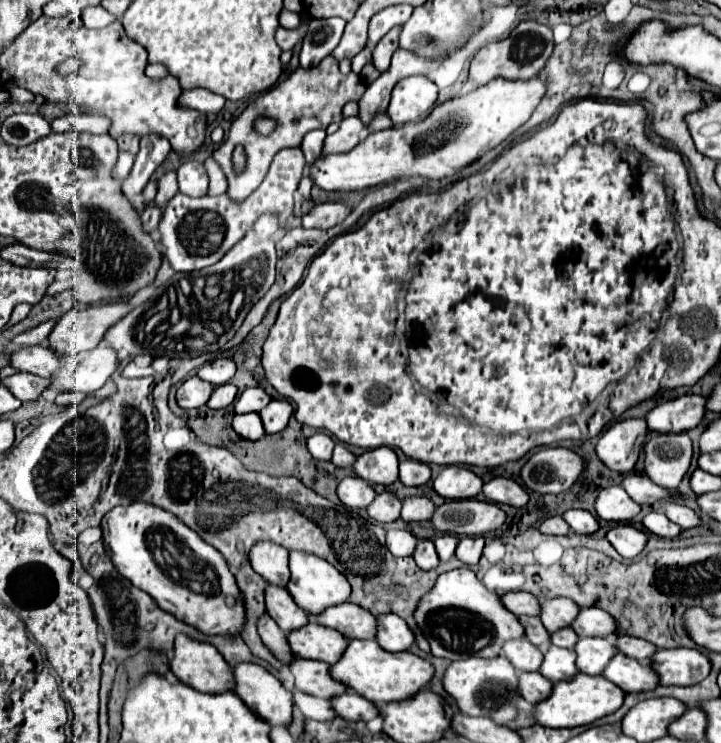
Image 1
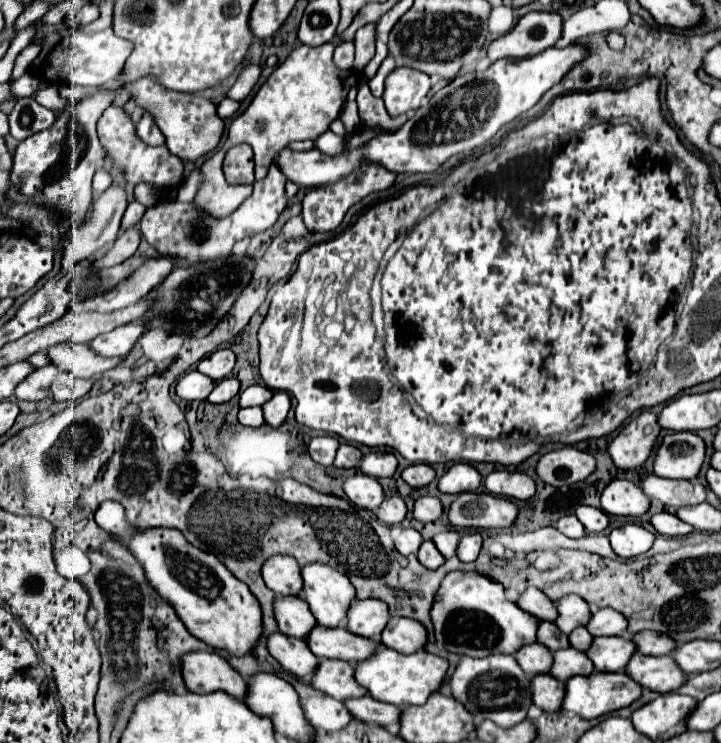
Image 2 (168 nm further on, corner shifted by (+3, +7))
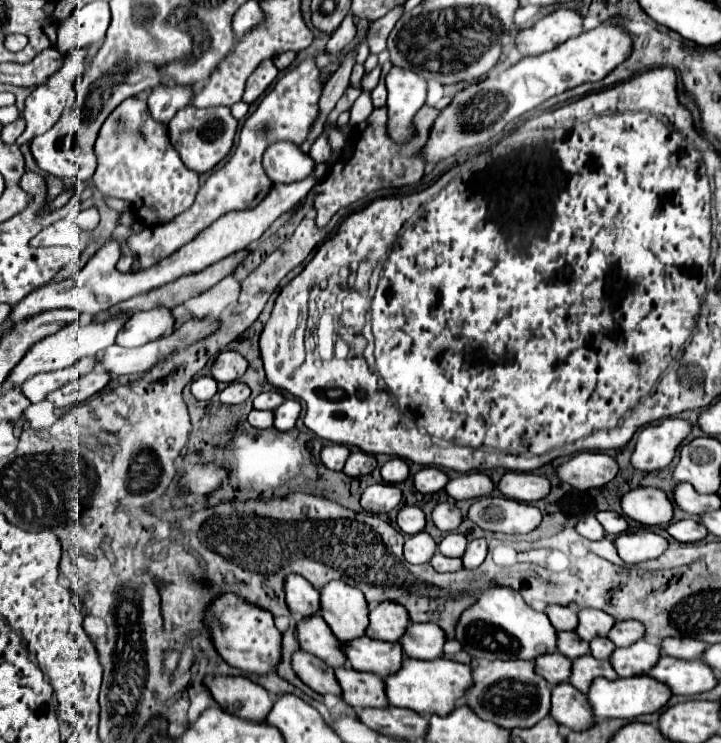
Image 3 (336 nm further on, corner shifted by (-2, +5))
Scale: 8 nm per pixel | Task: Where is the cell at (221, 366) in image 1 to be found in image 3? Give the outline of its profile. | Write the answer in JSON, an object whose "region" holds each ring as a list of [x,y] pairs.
{"region":[[[225,350],[217,356],[213,368],[211,368],[211,376],[217,380],[217,382],[235,382],[239,380],[247,370],[247,360],[239,354],[239,352],[231,352],[231,350]]]}

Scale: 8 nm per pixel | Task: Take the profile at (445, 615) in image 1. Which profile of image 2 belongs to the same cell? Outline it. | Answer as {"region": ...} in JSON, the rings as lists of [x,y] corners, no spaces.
{"region":[[[448,572],[436,592],[430,620],[434,626],[436,644],[444,646],[452,654],[464,654],[472,658],[484,658],[492,652],[514,654],[522,644],[536,642],[534,636],[538,620],[510,602],[502,584],[478,572]]]}

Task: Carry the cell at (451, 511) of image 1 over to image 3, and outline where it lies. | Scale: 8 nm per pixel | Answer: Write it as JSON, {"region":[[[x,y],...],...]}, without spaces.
{"region":[[[479,498],[469,508],[469,520],[479,528],[503,534],[527,534],[541,524],[541,510],[507,498]]]}

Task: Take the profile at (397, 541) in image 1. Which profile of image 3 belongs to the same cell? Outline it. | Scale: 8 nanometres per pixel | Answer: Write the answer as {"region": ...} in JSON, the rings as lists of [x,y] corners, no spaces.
{"region":[[[427,532],[407,536],[407,540],[405,540],[405,560],[409,564],[425,564],[425,562],[429,562],[433,558],[435,550],[437,550],[437,544]]]}

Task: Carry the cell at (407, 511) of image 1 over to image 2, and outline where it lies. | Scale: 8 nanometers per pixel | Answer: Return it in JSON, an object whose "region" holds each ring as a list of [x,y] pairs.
{"region":[[[420,496],[414,502],[414,510],[412,510],[414,518],[420,522],[434,522],[440,518],[442,514],[442,504],[438,498],[434,496]]]}

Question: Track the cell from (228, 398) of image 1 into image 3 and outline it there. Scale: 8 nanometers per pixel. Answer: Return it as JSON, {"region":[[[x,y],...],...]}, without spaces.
{"region":[[[233,382],[221,392],[223,404],[243,404],[249,398],[249,386],[243,382]]]}

